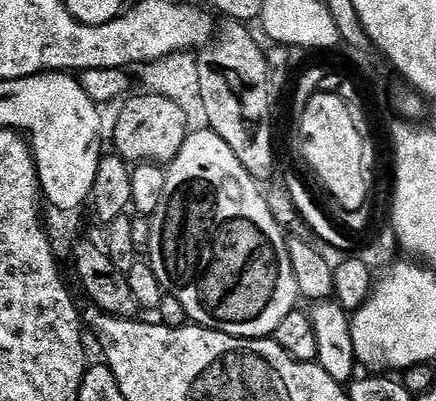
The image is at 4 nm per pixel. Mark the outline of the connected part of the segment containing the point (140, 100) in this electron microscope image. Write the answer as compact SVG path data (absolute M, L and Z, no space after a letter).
M141 93L133 99L123 100L118 113L117 125L110 136L111 142L116 142L115 154L127 160L129 164L159 164L167 165L182 149L190 134L186 116L181 106L176 105L170 97Z

